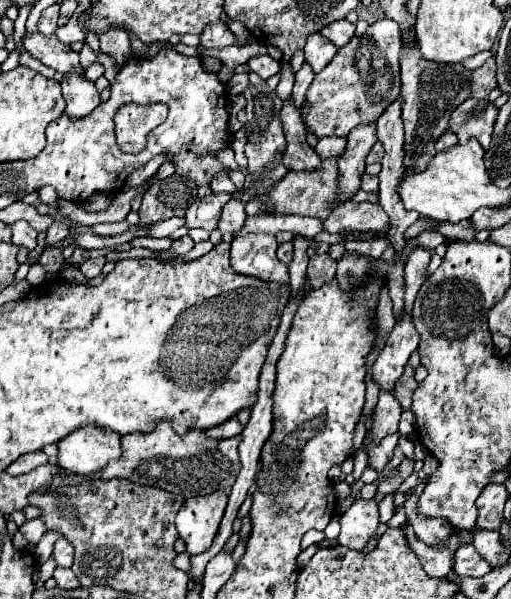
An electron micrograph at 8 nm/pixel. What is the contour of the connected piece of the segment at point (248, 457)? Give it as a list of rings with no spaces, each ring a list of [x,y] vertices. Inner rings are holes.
[[[291,298],[289,304],[287,304],[287,308],[285,308],[285,312],[283,312],[283,318],[281,318],[281,324],[279,324],[277,336],[275,336],[275,340],[273,340],[273,344],[271,344],[271,348],[269,348],[269,354],[267,354],[267,360],[265,360],[265,364],[263,364],[263,372],[261,372],[261,378],[259,378],[259,400],[257,400],[257,404],[255,404],[253,410],[251,410],[251,420],[249,420],[249,424],[247,424],[247,428],[243,428],[243,434],[241,434],[241,438],[243,438],[241,444],[239,444],[239,454],[241,454],[241,472],[239,472],[239,476],[237,476],[237,482],[235,482],[233,488],[231,488],[229,504],[227,504],[225,516],[223,516],[223,520],[221,520],[221,526],[219,526],[219,530],[217,530],[217,536],[215,536],[211,548],[209,548],[207,552],[201,552],[201,554],[191,556],[191,570],[189,570],[189,578],[191,578],[191,580],[197,580],[199,576],[203,576],[209,558],[215,556],[215,554],[225,546],[225,542],[229,540],[229,536],[233,534],[231,524],[233,524],[233,520],[237,518],[239,506],[243,504],[249,486],[255,482],[255,474],[257,474],[257,470],[259,470],[259,454],[261,454],[263,442],[265,442],[265,440],[269,438],[269,434],[271,434],[271,420],[273,420],[273,414],[271,414],[273,398],[271,398],[271,396],[273,396],[273,390],[275,390],[275,364],[277,364],[279,356],[283,354],[285,340],[287,340],[287,332],[289,332],[289,328],[291,328],[291,320],[293,320],[293,314],[295,314],[297,306],[299,306],[299,300]]]

